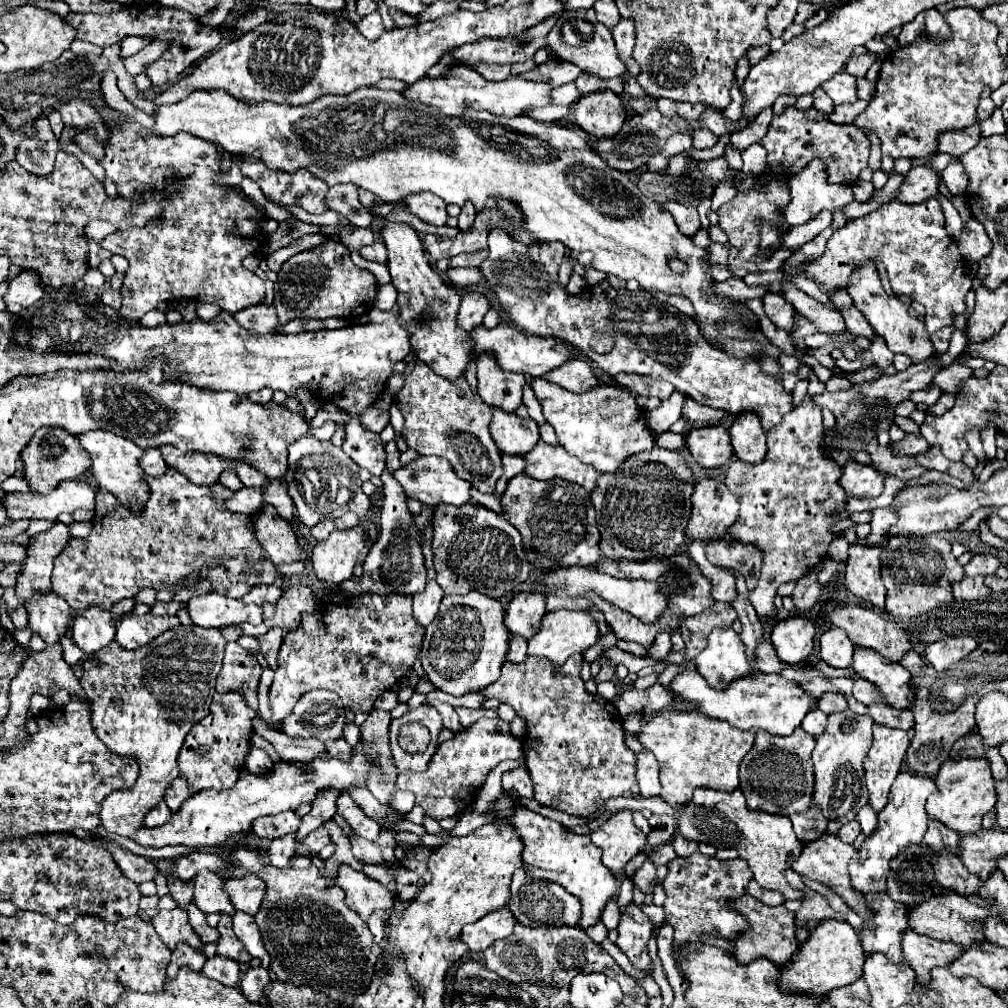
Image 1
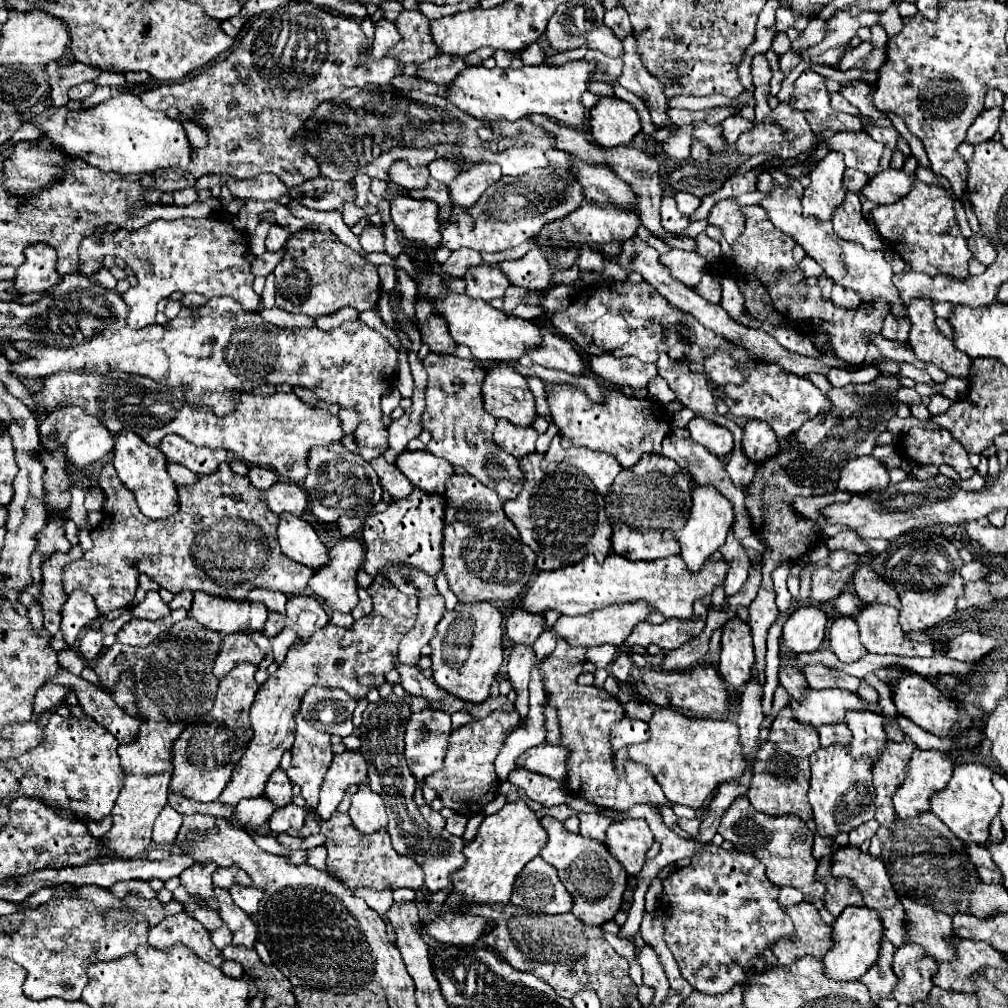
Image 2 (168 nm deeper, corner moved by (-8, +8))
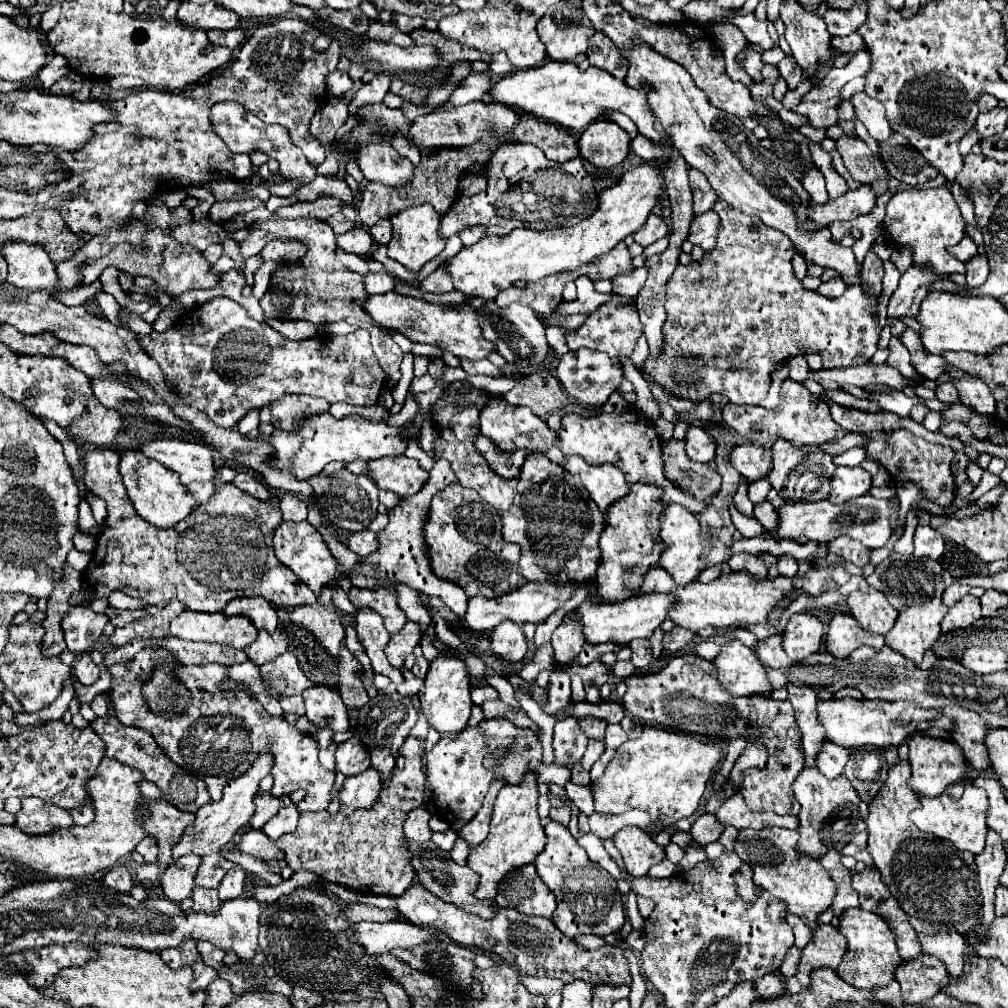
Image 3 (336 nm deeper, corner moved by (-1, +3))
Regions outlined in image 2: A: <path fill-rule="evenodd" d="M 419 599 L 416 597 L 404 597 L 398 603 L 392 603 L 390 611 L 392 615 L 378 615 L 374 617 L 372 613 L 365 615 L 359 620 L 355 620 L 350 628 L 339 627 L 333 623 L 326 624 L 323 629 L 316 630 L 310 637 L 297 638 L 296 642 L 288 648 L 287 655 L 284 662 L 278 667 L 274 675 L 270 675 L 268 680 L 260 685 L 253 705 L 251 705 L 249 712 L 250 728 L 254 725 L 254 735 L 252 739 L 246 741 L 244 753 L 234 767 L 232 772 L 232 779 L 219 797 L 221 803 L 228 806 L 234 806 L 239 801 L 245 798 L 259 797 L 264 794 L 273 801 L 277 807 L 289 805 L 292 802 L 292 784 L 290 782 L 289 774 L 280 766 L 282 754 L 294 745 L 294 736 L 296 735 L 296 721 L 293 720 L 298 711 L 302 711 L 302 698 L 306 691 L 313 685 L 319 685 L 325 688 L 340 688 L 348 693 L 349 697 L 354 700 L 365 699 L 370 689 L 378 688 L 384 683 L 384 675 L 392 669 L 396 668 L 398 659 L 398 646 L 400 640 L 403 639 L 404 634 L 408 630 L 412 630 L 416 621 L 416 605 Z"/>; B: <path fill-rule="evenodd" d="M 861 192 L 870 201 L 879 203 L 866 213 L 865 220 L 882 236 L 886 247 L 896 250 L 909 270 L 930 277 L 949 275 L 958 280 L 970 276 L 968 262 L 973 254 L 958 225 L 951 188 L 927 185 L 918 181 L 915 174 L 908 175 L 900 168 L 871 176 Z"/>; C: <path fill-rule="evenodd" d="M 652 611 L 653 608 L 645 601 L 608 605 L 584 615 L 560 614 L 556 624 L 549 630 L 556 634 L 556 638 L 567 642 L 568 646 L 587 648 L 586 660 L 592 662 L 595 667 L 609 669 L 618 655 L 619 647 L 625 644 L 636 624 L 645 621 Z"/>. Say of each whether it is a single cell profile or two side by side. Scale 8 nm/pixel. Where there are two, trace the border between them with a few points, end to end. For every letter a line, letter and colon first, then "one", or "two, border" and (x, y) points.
A: two, border (278, 765), (265, 781), (263, 793)
B: two, border (916, 179), (912, 188), (904, 196), (894, 202), (879, 204)
C: two, border (618, 647), (605, 643), (587, 648)

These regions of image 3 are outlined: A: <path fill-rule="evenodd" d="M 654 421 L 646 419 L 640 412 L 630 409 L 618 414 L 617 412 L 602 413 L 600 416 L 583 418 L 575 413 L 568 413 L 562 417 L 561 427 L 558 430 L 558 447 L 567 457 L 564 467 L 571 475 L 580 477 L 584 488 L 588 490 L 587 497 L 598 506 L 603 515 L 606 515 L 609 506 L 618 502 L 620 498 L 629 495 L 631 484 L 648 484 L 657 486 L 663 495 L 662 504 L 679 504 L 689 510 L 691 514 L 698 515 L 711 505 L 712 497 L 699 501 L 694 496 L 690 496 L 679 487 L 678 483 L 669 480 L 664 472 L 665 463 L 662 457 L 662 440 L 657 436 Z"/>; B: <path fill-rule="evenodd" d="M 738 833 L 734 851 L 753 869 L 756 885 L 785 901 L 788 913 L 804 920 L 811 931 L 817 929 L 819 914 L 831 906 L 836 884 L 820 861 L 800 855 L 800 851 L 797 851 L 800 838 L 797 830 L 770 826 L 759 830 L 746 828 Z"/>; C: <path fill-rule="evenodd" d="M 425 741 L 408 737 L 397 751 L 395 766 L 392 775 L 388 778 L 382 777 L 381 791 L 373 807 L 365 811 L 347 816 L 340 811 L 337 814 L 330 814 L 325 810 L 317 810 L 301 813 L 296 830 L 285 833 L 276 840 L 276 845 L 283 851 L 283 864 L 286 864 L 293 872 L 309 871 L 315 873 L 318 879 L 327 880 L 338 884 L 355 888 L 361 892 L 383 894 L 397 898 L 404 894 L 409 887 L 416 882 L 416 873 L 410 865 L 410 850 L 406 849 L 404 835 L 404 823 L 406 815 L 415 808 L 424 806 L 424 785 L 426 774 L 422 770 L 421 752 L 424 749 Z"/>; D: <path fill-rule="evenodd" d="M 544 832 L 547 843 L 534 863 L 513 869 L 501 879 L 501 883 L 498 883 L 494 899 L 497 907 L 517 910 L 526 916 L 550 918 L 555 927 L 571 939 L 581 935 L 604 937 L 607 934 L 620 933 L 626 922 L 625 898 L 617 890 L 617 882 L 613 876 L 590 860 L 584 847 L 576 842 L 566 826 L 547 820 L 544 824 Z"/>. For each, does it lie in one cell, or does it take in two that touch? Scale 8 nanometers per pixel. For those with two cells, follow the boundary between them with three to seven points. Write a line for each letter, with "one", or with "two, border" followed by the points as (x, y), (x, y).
A: two, border (567, 457), (575, 454), (592, 465), (612, 463), (621, 471), (626, 481), (630, 484)
B: one
C: one
D: two, border (534, 863), (538, 876), (555, 897), (556, 905), (550, 919)

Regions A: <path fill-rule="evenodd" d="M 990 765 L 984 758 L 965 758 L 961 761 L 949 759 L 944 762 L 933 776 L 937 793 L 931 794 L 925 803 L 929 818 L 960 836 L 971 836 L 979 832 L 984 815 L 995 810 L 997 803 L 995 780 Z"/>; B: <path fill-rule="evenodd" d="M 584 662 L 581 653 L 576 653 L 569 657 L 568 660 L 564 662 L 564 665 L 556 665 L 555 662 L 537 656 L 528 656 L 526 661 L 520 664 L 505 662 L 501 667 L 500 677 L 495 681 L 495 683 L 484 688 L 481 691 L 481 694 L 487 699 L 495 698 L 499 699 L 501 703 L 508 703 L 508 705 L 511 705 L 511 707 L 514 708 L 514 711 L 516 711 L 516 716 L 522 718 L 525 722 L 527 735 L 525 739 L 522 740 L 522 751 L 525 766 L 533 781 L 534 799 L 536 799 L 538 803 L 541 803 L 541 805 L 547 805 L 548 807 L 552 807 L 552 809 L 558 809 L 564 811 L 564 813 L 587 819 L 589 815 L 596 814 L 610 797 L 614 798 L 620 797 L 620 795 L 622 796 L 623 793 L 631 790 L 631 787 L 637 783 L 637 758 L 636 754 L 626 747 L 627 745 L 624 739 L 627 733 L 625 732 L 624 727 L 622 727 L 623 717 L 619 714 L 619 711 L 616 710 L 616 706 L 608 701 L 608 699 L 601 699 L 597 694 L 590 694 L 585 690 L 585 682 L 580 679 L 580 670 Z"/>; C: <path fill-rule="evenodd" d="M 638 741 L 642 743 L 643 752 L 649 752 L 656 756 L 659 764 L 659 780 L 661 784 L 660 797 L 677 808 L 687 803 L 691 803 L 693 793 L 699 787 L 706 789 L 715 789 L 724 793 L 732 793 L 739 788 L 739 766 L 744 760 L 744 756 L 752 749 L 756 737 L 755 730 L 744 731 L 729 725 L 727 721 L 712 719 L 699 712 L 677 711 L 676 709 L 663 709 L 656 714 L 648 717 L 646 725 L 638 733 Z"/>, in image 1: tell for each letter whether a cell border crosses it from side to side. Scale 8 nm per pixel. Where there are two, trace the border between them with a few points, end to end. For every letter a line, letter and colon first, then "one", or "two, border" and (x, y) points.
A: one
B: one
C: one

